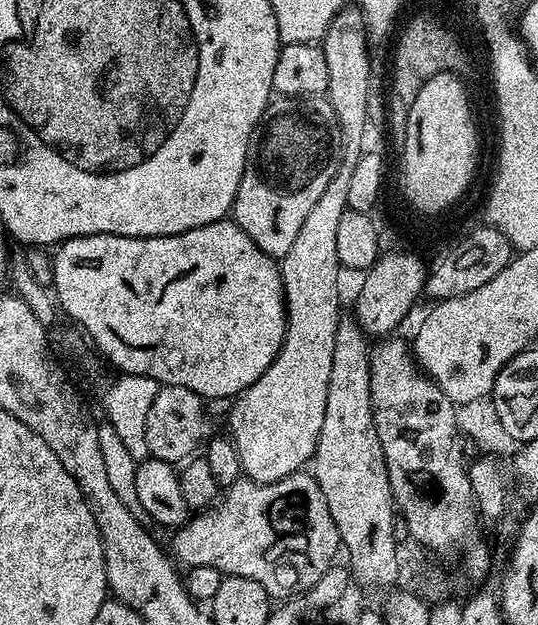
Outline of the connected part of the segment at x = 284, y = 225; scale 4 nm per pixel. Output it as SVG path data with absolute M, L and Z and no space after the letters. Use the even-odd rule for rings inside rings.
M275 96L262 112L258 125L250 137L250 146L246 156L244 175L240 179L238 194L234 200L232 220L240 226L264 251L272 258L281 259L292 247L296 235L304 223L308 211L320 199L324 187L328 187L328 179L336 175L339 154L336 152L336 137L330 134L330 128L335 128L334 108L325 96L316 97L283 97Z

